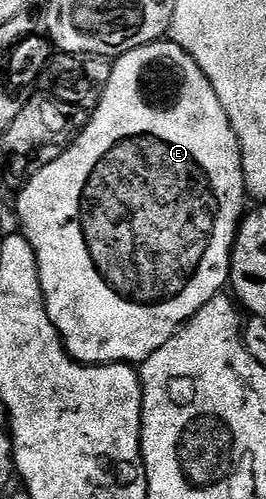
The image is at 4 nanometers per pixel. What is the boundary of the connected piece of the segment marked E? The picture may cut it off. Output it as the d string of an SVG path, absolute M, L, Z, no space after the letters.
M171 41L148 43L144 47L139 47L138 49L128 51L126 54L119 56L112 64L110 81L102 93L100 104L96 106L95 111L91 112L88 124L84 126L83 133L68 146L66 153L62 153L62 157L58 157L50 165L41 167L40 172L38 172L33 179L27 180L27 182L19 188L19 191L20 196L16 199L16 215L20 218L19 230L30 241L30 245L36 254L36 260L40 266L40 288L44 294L44 303L48 306L50 321L56 326L56 331L60 334L60 338L63 339L64 347L68 350L68 354L71 355L76 362L87 363L89 365L99 365L102 363L131 363L133 365L142 365L155 351L162 349L162 345L166 345L166 341L170 341L175 337L177 331L179 331L188 320L196 316L198 309L202 309L215 295L221 294L221 292L229 286L230 276L232 274L232 247L236 243L236 233L240 230L241 222L246 214L244 202L249 202L250 199L248 187L244 183L244 166L242 165L242 157L240 156L238 137L226 117L226 109L222 105L222 101L218 101L218 93L214 93L214 85L210 85L206 73L202 73L202 69L194 61L194 57L190 53L186 53L182 50L178 44Z

